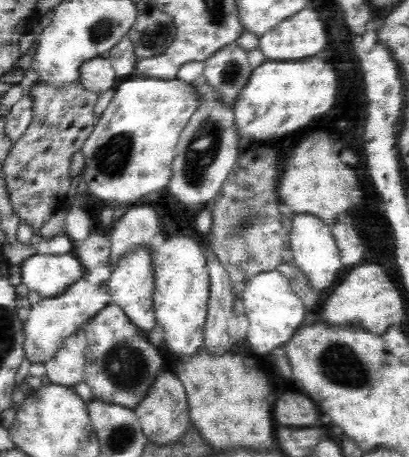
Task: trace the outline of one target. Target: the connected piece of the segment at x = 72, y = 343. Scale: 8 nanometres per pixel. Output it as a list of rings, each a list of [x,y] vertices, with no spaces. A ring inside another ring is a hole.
[[[84,328],[66,337],[62,348],[54,355],[54,358],[45,362],[46,376],[52,384],[60,386],[72,386],[83,382],[85,354],[88,346]]]

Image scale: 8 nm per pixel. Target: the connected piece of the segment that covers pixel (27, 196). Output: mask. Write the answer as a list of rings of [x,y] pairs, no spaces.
[[[37,82],[30,87],[29,95],[33,102],[32,121],[24,134],[13,142],[2,171],[14,214],[38,233],[43,224],[65,206],[70,186],[70,158],[82,148],[96,126],[94,108],[99,94],[80,84],[52,87]]]

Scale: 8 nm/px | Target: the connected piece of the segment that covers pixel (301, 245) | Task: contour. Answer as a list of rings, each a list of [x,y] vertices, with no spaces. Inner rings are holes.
[[[308,213],[293,215],[291,220],[291,236],[287,247],[293,252],[292,262],[307,276],[311,288],[324,290],[324,294],[326,294],[338,284],[336,283],[338,282],[338,272],[343,267],[335,238],[331,233],[331,227]]]

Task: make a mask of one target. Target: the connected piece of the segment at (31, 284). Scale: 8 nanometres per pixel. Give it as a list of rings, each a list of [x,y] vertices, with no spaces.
[[[46,249],[30,256],[20,264],[21,283],[26,284],[28,290],[38,292],[42,299],[49,299],[66,292],[66,289],[85,276],[85,270],[74,252],[68,254],[50,254]]]

